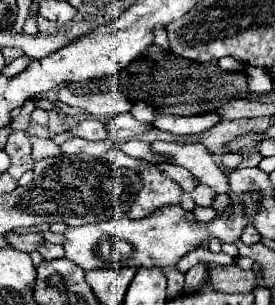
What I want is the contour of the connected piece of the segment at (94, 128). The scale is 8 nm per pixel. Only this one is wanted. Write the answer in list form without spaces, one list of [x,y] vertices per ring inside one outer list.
[[[85,118],[85,120],[79,120],[77,124],[73,124],[69,128],[69,132],[63,132],[65,134],[65,140],[69,136],[77,136],[77,138],[85,138],[85,140],[105,140],[107,136],[107,130],[105,126],[99,122],[99,120],[91,120],[91,118]]]

